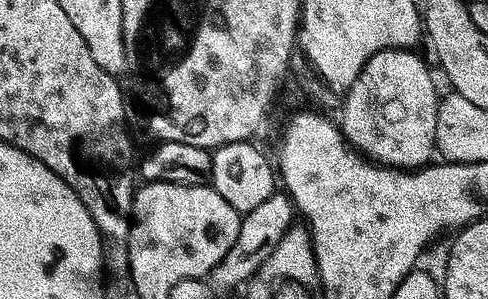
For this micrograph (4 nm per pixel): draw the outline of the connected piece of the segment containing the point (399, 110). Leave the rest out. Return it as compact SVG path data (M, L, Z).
M393 50L370 58L354 86L346 93L348 101L344 104L344 124L342 123L345 140L361 156L385 168L419 170L429 167L437 155L436 135L442 92L436 89L436 80L432 77L427 62L416 54L412 50Z

